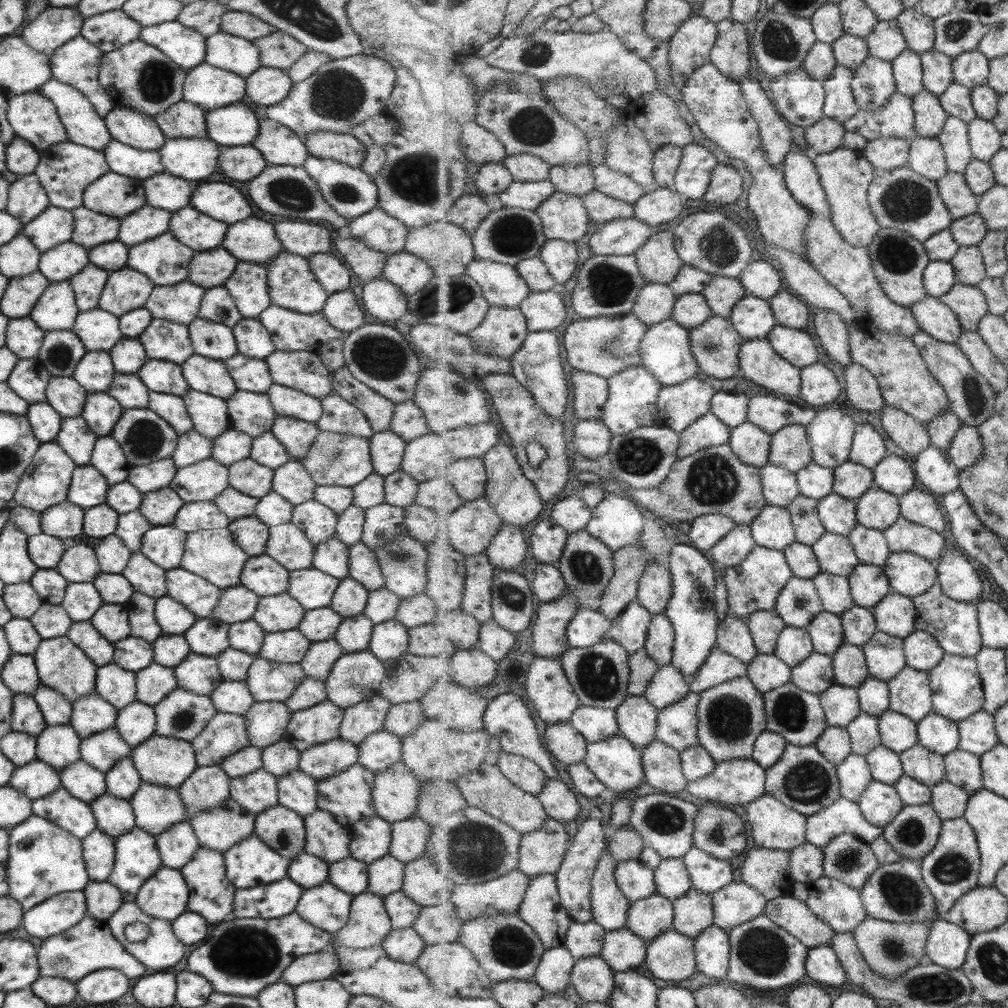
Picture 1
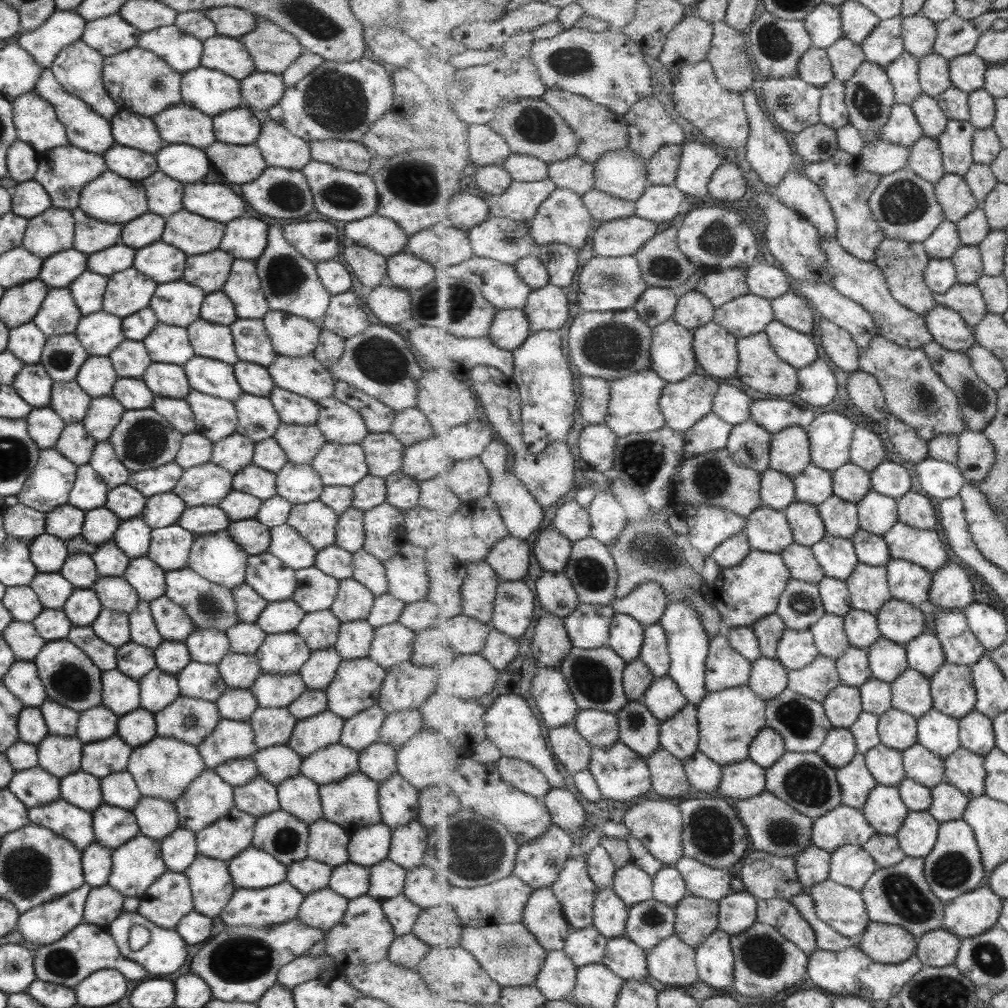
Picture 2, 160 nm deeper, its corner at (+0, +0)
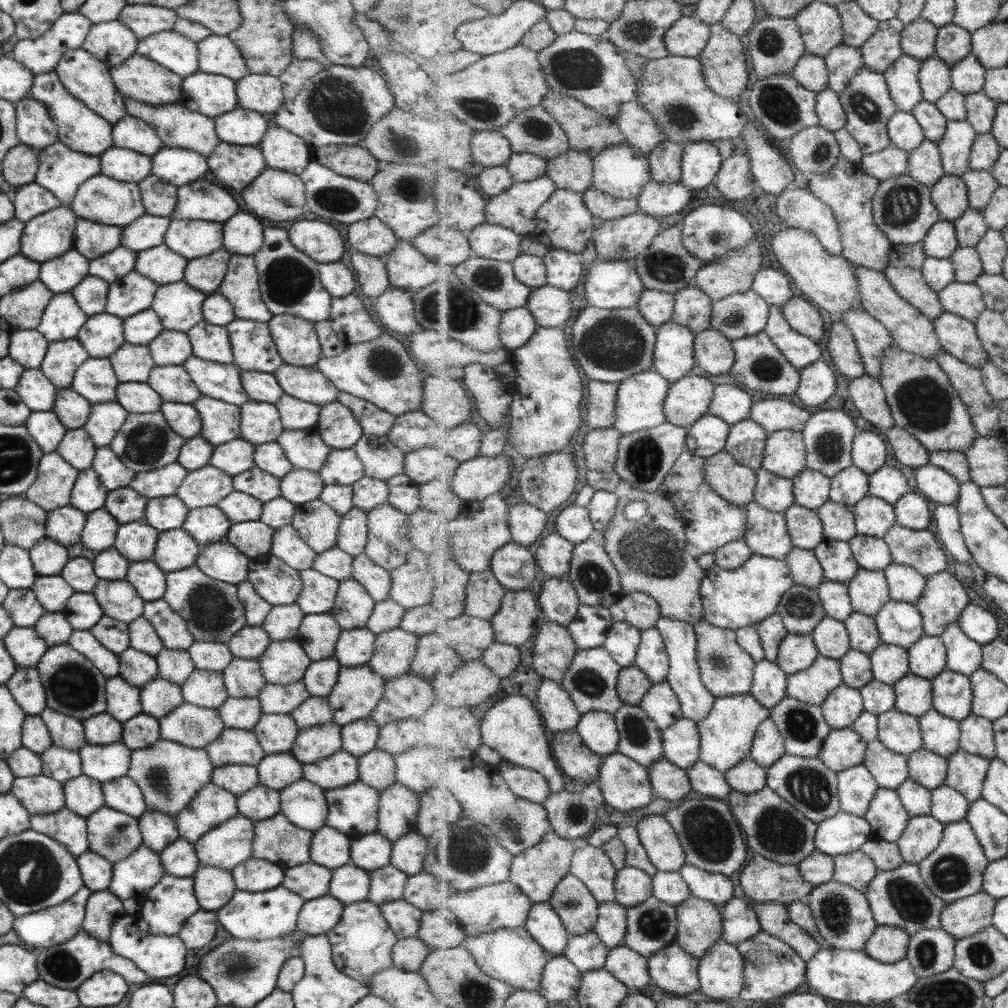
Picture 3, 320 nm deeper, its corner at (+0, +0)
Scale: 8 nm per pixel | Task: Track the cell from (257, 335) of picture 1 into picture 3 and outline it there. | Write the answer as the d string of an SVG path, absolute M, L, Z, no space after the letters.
M232 320L225 326L229 335L232 363L240 370L273 374L282 358L271 340L267 323L254 320Z

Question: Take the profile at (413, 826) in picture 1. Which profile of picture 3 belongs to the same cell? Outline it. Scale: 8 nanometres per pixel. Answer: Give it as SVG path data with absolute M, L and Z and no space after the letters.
M412 831L392 842L390 865L408 876L413 876L422 872L425 855L426 837Z

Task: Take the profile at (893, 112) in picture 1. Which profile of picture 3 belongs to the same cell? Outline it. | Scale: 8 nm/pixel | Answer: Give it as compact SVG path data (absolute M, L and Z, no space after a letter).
M898 110L888 124L888 133L893 145L913 151L919 148L926 139L924 128L911 112Z

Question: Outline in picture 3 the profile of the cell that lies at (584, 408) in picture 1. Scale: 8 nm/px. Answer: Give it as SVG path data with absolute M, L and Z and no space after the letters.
M601 380L588 382L588 403L586 422L591 429L613 428L616 426L616 411L620 383L608 383Z

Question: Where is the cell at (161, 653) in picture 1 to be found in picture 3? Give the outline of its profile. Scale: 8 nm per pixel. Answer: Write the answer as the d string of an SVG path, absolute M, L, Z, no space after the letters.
M162 648L155 656L157 674L180 687L196 668L185 650Z

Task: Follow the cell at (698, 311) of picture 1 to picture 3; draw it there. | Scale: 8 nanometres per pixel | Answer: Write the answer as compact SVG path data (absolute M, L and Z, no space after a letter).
M695 285L681 289L676 293L672 320L690 328L695 334L711 329L712 304L712 297Z

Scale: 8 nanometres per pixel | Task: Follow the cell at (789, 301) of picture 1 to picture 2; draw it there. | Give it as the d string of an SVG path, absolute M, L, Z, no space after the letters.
M788 292L779 298L772 299L776 319L799 332L811 334L815 330L815 316L807 304L807 298L798 292Z

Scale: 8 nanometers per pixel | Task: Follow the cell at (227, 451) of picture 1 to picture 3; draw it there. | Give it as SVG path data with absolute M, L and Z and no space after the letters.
M237 438L213 448L208 466L217 468L217 470L232 478L254 466L253 454L254 446Z

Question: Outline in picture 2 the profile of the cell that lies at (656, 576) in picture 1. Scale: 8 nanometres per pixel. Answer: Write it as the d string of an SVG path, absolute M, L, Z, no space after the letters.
M651 582L638 586L625 598L617 598L611 605L617 613L633 616L646 627L659 623L670 603L661 584Z

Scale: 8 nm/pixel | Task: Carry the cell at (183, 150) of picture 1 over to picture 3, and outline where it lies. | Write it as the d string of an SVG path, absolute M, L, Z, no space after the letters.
M162 146L150 159L150 174L176 187L208 174L206 157L186 148Z

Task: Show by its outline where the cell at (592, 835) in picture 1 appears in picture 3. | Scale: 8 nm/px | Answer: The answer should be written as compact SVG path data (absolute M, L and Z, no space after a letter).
M569 873L561 880L550 903L571 935L583 936L596 928L601 902L578 876Z

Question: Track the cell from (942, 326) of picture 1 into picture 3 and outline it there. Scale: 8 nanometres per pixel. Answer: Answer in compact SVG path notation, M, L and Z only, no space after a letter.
M947 311L934 322L945 351L979 369L991 359L978 335L975 322Z

